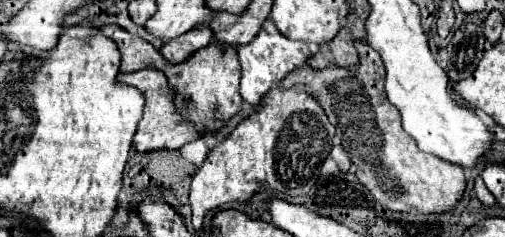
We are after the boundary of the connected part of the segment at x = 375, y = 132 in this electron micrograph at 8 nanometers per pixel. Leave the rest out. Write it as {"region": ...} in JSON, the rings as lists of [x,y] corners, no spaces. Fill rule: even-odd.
{"region":[[[356,40],[354,46],[360,56],[358,64],[348,68],[332,64],[324,70],[302,66],[280,80],[280,86],[290,88],[294,84],[304,84],[308,92],[320,100],[328,120],[336,126],[336,134],[342,140],[340,144],[352,158],[358,180],[384,208],[400,212],[452,210],[466,188],[462,166],[442,162],[440,158],[418,150],[416,142],[404,132],[396,106],[386,102],[386,92],[382,90],[382,60],[366,46],[366,42]]]}

